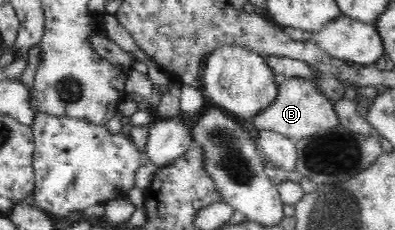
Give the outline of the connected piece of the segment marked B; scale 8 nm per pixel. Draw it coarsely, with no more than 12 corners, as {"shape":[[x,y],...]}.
{"shape":[[289,77],[249,124],[297,142],[340,122],[313,79]]}

